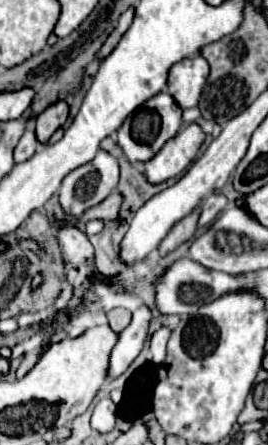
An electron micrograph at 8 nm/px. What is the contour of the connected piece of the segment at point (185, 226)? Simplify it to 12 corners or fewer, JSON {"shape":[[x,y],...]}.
{"shape":[[201,205],[179,219],[161,241],[161,255],[189,241],[197,231]]}

